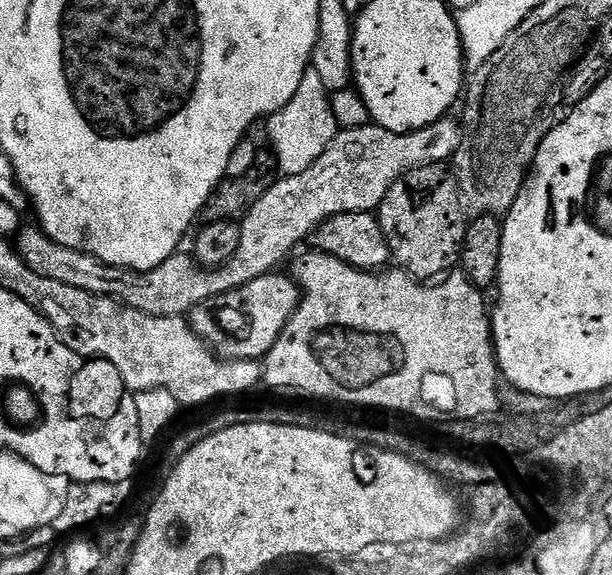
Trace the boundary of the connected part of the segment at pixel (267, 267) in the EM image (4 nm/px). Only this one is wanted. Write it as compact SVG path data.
M443 118L415 132L393 132L366 122L363 128L339 131L314 165L298 176L285 176L251 206L240 220L240 246L227 264L220 268L203 268L193 255L169 256L160 266L147 272L117 268L100 262L92 254L60 246L41 227L22 226L16 233L16 250L20 258L40 278L88 290L88 294L107 296L130 308L153 316L186 316L205 300L228 294L256 278L269 276L277 264L290 256L301 240L309 241L328 218L345 212L374 212L382 204L388 190L412 170L429 164L445 165L453 161L462 141L463 125Z

